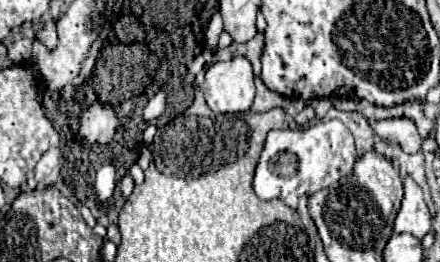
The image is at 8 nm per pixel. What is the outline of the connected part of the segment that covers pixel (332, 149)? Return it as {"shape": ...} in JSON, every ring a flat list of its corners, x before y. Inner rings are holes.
{"shape":[[340,120,318,122,306,130,272,130,256,166,254,192,260,200,280,198,295,209,302,195,312,196,352,174,356,160,358,154,352,132]]}

